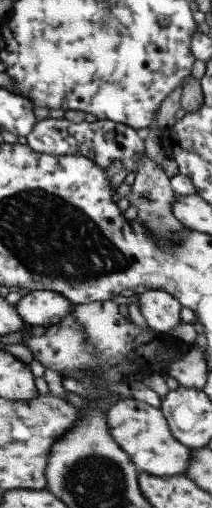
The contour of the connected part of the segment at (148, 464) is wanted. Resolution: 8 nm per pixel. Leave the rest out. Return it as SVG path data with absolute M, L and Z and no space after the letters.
M135 399L124 400L117 402L107 413L107 423L110 427L110 433L114 436L115 441L122 446L131 460L135 463L137 471L145 472L147 474L154 474L157 477L163 476L177 476L185 473L187 468L190 468L190 463L194 457L194 451L189 446L185 446L179 442L170 431L170 427L166 422L165 415L158 408L151 407L143 401L136 401Z

